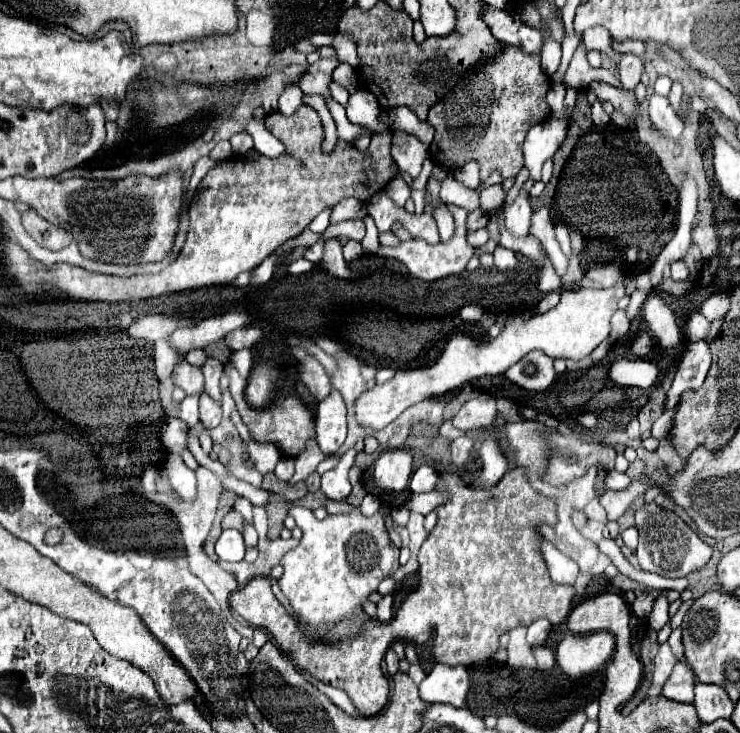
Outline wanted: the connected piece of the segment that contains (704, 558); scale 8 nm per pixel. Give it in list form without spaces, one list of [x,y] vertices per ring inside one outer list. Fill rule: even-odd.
[[[656,502],[640,504],[634,512],[636,528],[640,532],[640,544],[636,548],[638,564],[644,572],[654,572],[666,578],[680,578],[708,564],[712,548],[698,538],[698,534],[674,512],[658,506]]]

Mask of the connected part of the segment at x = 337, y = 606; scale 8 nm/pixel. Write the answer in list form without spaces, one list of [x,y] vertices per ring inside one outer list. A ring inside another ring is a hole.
[[[294,504],[288,508],[288,514],[296,518],[304,536],[298,548],[282,558],[280,564],[284,566],[284,576],[278,584],[288,596],[298,622],[306,626],[310,634],[326,636],[334,624],[362,616],[362,602],[376,590],[378,582],[388,576],[382,566],[382,552],[386,546],[394,548],[394,544],[384,526],[386,516],[380,510],[374,516],[364,516],[354,508],[348,514],[316,520],[310,510]]]

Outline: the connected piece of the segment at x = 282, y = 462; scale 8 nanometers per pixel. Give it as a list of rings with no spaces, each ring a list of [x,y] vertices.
[[[280,458],[276,465],[276,477],[284,482],[292,478],[294,474],[294,460],[292,458]]]

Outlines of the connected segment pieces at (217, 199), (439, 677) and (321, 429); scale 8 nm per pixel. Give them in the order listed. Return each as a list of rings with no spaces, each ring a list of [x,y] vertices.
[[[302,104],[292,116],[272,112],[272,128],[274,128],[274,136],[286,146],[286,152],[278,158],[258,156],[256,160],[250,160],[246,156],[244,158],[234,156],[234,160],[218,162],[204,176],[204,180],[198,186],[198,196],[190,204],[190,230],[188,230],[188,240],[182,252],[162,272],[154,276],[118,278],[118,276],[88,272],[84,268],[70,266],[70,264],[56,264],[52,270],[46,272],[46,280],[42,280],[42,288],[58,288],[60,292],[64,292],[66,296],[74,300],[124,302],[124,300],[144,300],[144,298],[162,296],[162,294],[196,290],[204,286],[230,284],[238,274],[250,272],[258,264],[262,264],[262,260],[268,258],[286,240],[298,236],[322,210],[334,208],[342,198],[348,198],[348,196],[360,202],[368,202],[376,192],[384,190],[386,184],[398,174],[398,166],[390,156],[390,142],[392,142],[390,130],[374,132],[370,148],[366,152],[360,152],[352,144],[338,140],[334,152],[324,154],[322,152],[324,128],[322,128],[320,116],[310,106]]]
[[[436,664],[432,672],[420,684],[420,698],[428,704],[452,704],[464,706],[470,690],[470,678],[464,666]]]
[[[338,390],[318,404],[316,416],[316,440],[320,450],[330,456],[340,450],[346,438],[346,404]]]

